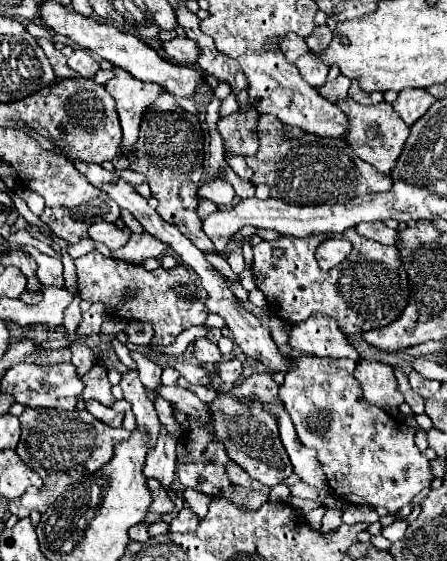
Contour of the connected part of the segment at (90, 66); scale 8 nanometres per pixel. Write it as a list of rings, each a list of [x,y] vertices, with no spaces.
[[[76,49],[70,59],[68,59],[68,65],[80,75],[80,77],[86,77],[86,79],[92,79],[98,71],[100,71],[100,63],[96,61],[96,57],[88,51],[82,51],[82,49]]]

